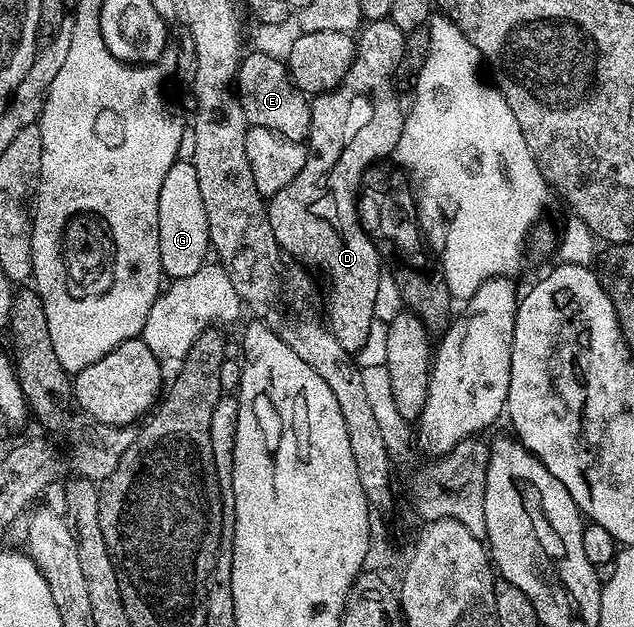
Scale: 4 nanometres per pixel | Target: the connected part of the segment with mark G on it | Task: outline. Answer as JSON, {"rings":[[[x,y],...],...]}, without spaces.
{"rings":[[[175,161],[163,176],[163,188],[159,188],[159,260],[161,272],[172,280],[191,276],[206,265],[211,254],[207,208],[203,208],[203,195],[199,192],[199,180],[195,176],[192,161]]]}

